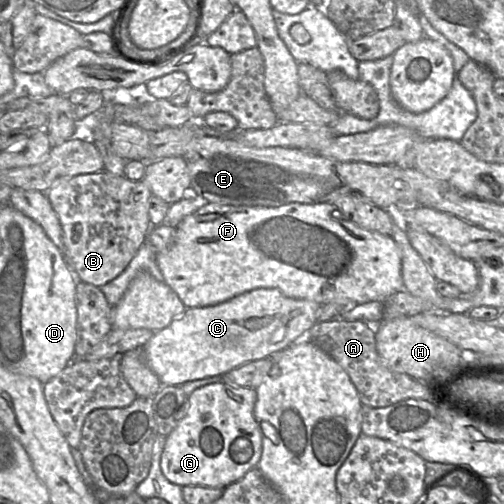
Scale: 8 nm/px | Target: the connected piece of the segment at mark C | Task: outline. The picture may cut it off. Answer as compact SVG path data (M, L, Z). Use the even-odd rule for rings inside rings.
M260 288L214 306L186 307L182 315L164 329L155 332L145 343L145 358L163 385L181 386L188 381L224 375L248 362L269 357L307 338L311 328L318 322L317 312L321 306L317 302L289 298L278 289Z

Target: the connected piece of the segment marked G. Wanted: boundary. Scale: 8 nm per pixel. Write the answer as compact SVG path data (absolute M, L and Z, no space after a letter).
M224 381L197 388L189 396L189 410L166 437L161 471L170 482L185 486L226 488L258 466L263 441L254 416L257 392Z

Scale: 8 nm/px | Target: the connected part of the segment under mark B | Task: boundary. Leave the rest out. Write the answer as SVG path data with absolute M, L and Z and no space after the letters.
M103 170L56 183L46 195L62 227L62 253L78 281L102 287L125 270L147 240L152 193L143 180L132 181Z

